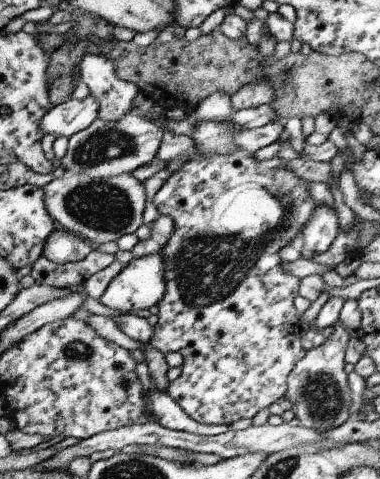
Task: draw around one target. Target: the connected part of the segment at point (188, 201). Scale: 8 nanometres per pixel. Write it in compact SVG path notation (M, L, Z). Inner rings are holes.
M236 149L233 153L230 154L213 154L212 156L198 155L198 157L194 156L193 158L190 158L185 164L183 164L180 170L172 172L170 174L170 177L166 179L162 187L160 187L160 189L154 194L154 198L152 201L154 207L156 208L156 210L158 210L158 214L168 215L168 217L172 219L172 227L174 227L174 229L172 229L170 237L168 237L168 240L166 241L166 243L164 243L164 245L162 245L162 248L160 249L161 258L163 259L163 267L165 270L163 274L165 282L165 293L164 296L160 299L160 302L156 305L156 307L158 308L158 311L156 311L158 321L156 321L156 324L153 326L152 336L150 337L150 340L147 343L151 347L154 347L155 350L157 350L158 352L161 352L164 356L169 352L178 352L184 359L184 362L181 365L182 372L180 373L180 376L177 379L174 379L174 381L170 381L168 383L165 393L168 394L168 397L174 400L174 402L176 402L178 406L180 406L180 409L196 423L204 425L223 424L229 426L235 421L238 421L239 419L251 419L261 409L270 406L273 402L279 402L280 398L282 396L284 397L285 390L287 389L285 385L285 380L288 376L288 373L292 371L293 366L305 355L305 351L303 351L299 341L301 334L298 325L300 315L293 307L293 300L297 297L297 288L299 280L296 277L290 276L289 274L286 274L283 271L283 268L281 267L282 262L277 257L277 254L279 253L279 250L282 247L284 247L285 245L289 245L289 243L293 241L297 233L302 233L302 230L304 229L304 223L308 221L308 217L310 217L311 211L314 211L316 203L314 202L314 199L312 199L312 197L308 195L308 191L306 191L306 189L308 189L308 181L298 179L296 175L289 173L285 169L285 161L286 160L284 159L274 157L268 161L258 162L255 161L252 155L248 154L247 152Z

